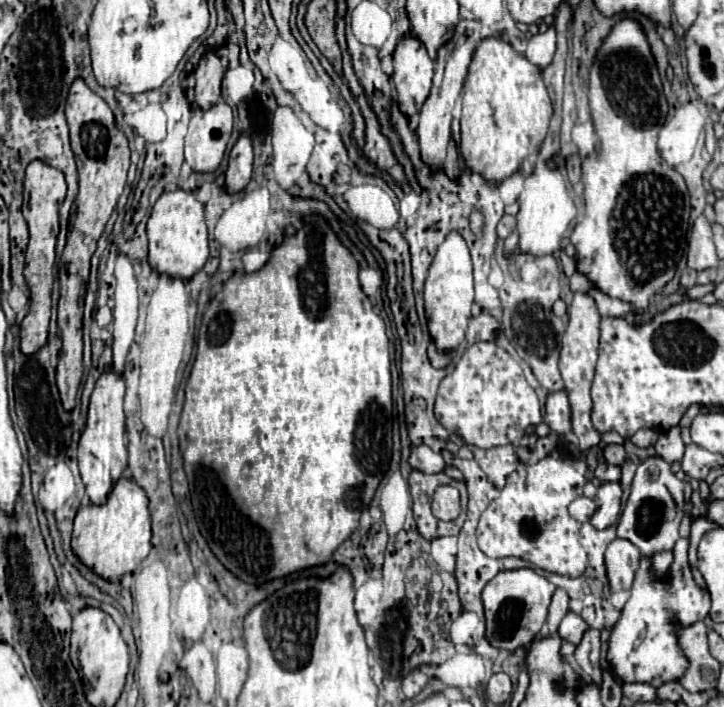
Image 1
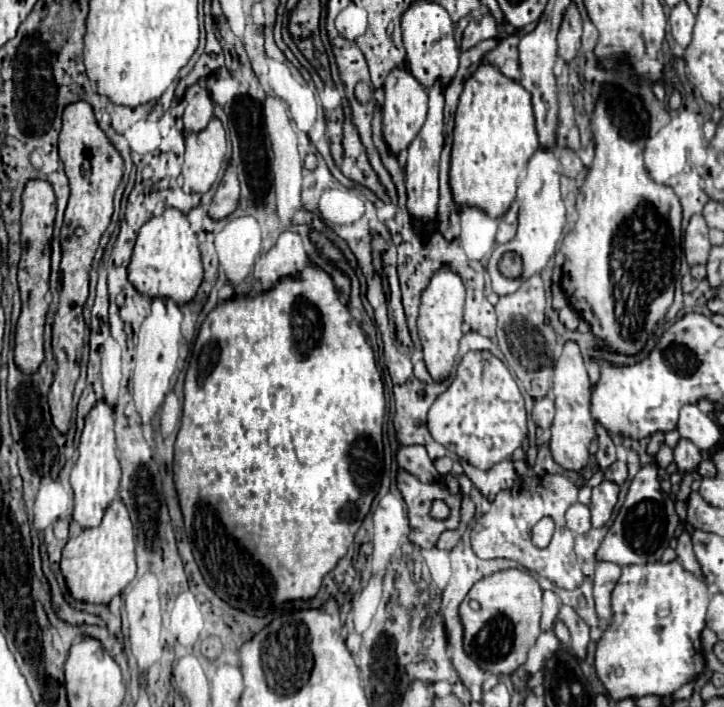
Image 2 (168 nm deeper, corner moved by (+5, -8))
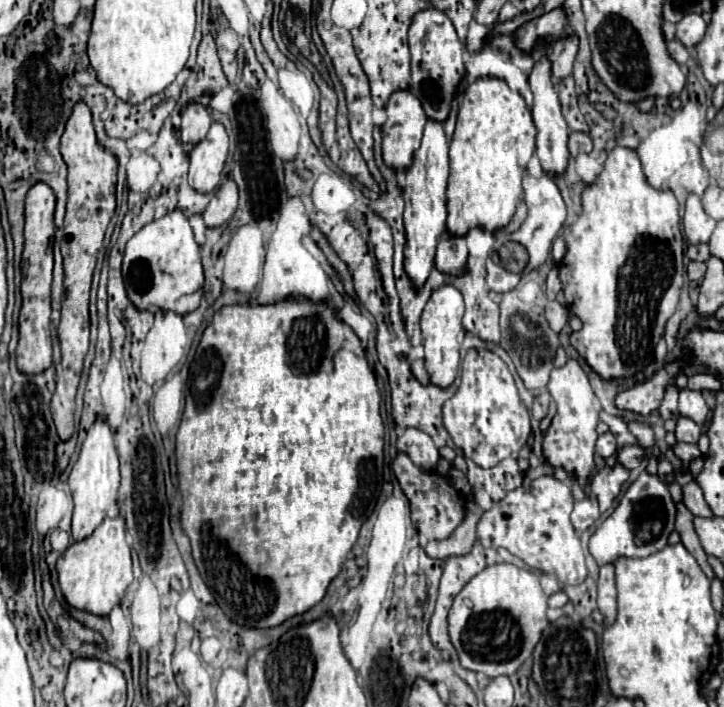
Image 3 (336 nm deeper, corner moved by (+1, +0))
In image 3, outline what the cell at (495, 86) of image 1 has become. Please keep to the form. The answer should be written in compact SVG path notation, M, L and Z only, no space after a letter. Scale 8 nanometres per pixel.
M477 79L473 81L461 99L459 113L457 113L457 127L451 139L449 157L451 157L451 175L449 175L449 187L447 187L447 231L451 235L465 237L469 229L479 227L485 231L499 231L515 213L517 203L523 197L521 179L525 175L525 167L535 153L535 125L531 119L531 111L525 105L523 97L519 93L513 93L505 81L501 79Z

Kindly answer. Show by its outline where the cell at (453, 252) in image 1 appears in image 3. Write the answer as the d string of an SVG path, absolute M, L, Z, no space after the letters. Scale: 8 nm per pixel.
M443 285L433 291L421 315L421 331L423 331L423 347L425 347L425 369L431 377L431 383L437 387L449 387L459 371L459 345L465 335L461 319L463 319L463 297L455 287Z

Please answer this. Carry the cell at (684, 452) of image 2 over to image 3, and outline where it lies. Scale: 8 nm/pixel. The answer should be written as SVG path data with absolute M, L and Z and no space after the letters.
M679 417L677 419L677 429L675 429L677 441L697 443L699 435L701 435L701 427L693 419L689 419L689 417Z

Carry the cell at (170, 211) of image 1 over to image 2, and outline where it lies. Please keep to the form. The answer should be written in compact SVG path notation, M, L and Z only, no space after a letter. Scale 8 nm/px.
M165 209L159 217L151 217L139 231L131 263L127 267L131 283L147 297L167 297L175 303L189 303L203 279L203 265L197 247L197 235L191 231L187 215L179 209Z

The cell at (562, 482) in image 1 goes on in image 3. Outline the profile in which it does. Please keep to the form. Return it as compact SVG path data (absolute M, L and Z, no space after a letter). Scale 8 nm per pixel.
M539 477L529 485L509 491L505 499L485 511L477 525L477 537L483 547L505 547L531 569L553 575L563 585L579 585L587 577L587 567L581 541L569 521L571 509L571 489L555 477Z

